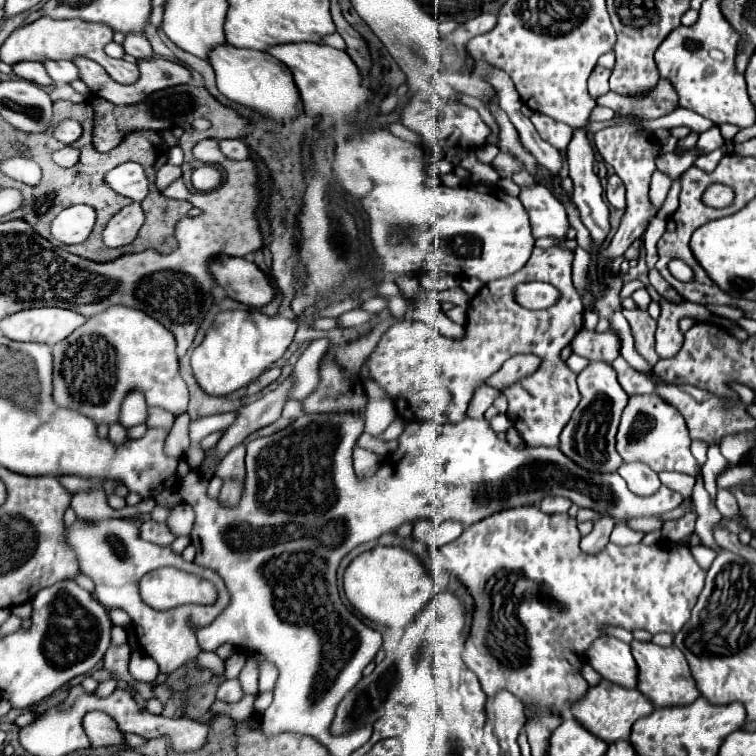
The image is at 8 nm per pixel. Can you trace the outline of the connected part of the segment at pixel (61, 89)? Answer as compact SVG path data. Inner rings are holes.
M57 85L55 89L53 89L53 93L51 93L51 99L53 101L57 101L57 99L69 99L69 101L83 101L85 97L81 95L81 93L77 93L77 91L73 91L71 89L71 85Z

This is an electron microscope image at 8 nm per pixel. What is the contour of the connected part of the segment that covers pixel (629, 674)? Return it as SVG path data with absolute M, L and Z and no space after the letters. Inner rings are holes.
M599 637L587 649L587 661L591 667L611 683L621 687L635 687L637 665L631 655L631 647L615 637Z

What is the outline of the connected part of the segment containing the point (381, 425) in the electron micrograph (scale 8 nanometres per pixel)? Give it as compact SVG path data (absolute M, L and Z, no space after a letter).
M369 399L365 407L365 433L379 437L389 427L395 415L397 415L397 409L391 399L383 399L383 401Z

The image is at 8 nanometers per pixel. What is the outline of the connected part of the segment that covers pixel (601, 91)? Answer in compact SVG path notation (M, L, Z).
M599 65L593 69L593 73L589 77L589 95L593 99L597 99L609 91L609 75L611 75L611 71L603 69Z

